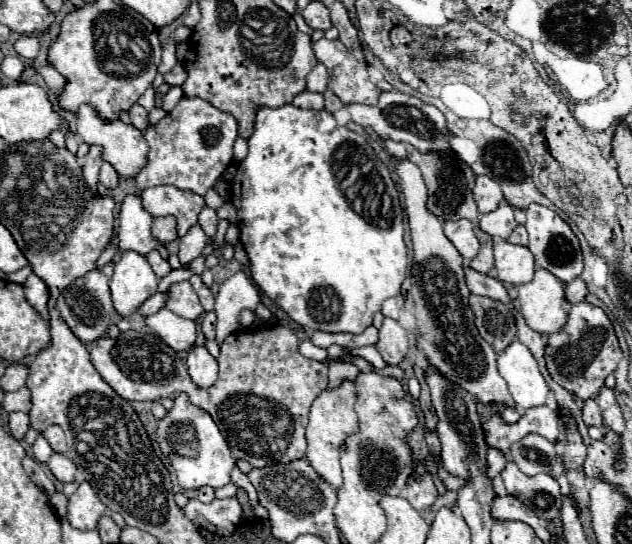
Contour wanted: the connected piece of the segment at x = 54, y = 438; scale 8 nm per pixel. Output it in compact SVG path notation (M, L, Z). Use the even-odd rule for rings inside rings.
M49 426L49 428L43 432L43 436L47 438L47 442L51 444L51 448L53 448L55 452L61 452L61 454L67 452L65 434L63 434L63 430L61 430L59 426Z

